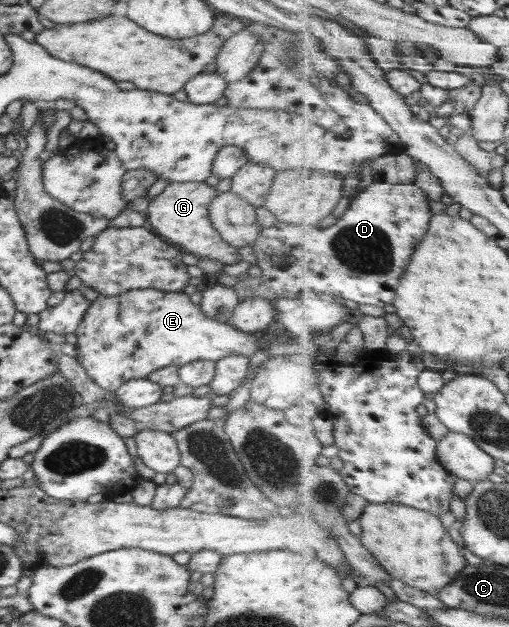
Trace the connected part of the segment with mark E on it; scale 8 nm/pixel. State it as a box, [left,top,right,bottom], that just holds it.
[77,289,260,392]

